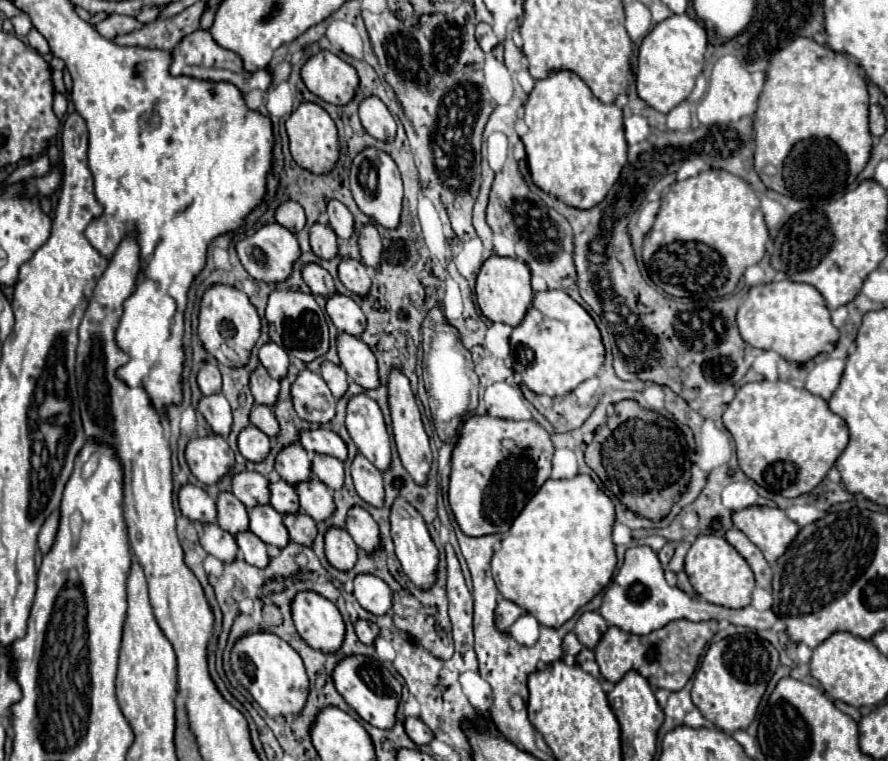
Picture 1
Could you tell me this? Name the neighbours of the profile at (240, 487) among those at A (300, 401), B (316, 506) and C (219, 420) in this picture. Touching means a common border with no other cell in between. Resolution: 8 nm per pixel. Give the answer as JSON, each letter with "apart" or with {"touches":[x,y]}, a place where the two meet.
{"A":"apart","B":"apart","C":"apart"}

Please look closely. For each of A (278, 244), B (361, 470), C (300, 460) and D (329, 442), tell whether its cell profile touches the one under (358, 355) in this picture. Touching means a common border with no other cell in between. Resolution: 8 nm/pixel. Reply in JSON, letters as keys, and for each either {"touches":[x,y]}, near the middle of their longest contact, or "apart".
{"A":"apart","B":"apart","C":"apart","D":"apart"}

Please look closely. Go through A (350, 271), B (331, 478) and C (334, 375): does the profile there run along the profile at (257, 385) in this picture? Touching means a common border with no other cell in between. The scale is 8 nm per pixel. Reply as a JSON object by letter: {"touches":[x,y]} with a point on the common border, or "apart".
{"A":"apart","B":"apart","C":"apart"}

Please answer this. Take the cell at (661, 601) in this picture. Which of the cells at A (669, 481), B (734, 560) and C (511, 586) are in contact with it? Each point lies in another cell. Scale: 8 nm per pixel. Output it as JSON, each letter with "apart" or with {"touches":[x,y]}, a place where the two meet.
{"A":"apart","B":{"touches":[722,605]},"C":{"touches":[611,580]}}

